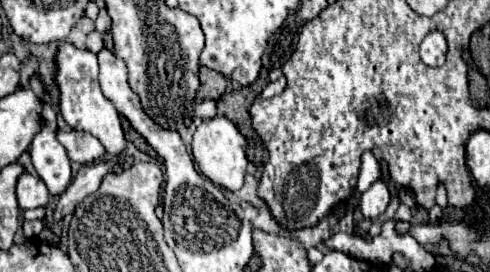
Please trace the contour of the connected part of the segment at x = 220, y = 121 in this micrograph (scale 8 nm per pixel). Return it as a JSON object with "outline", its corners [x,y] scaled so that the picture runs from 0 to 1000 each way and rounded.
{"outline":[[[437,430],[437,438],[420,438],[404,460],[396,511],[392,511],[392,570],[396,592],[408,607],[412,636],[445,688],[469,695],[469,702],[486,702],[498,680],[498,651],[502,651],[502,511],[498,496],[482,474],[482,460],[473,445],[465,445],[461,430]]]}

